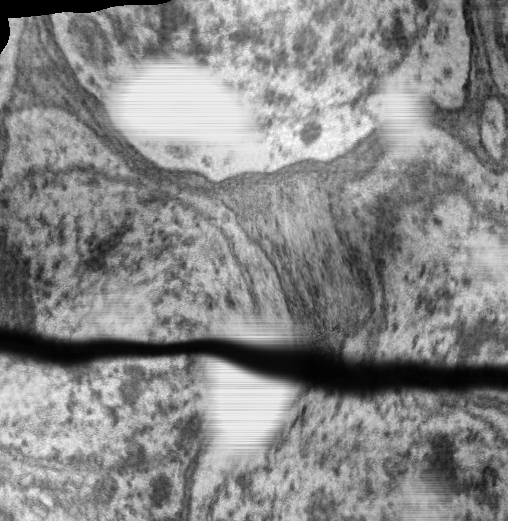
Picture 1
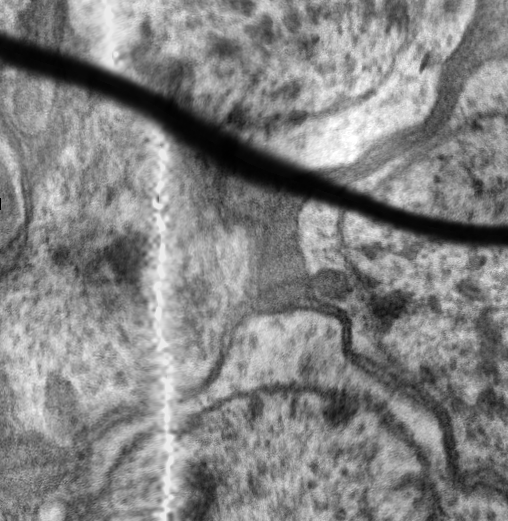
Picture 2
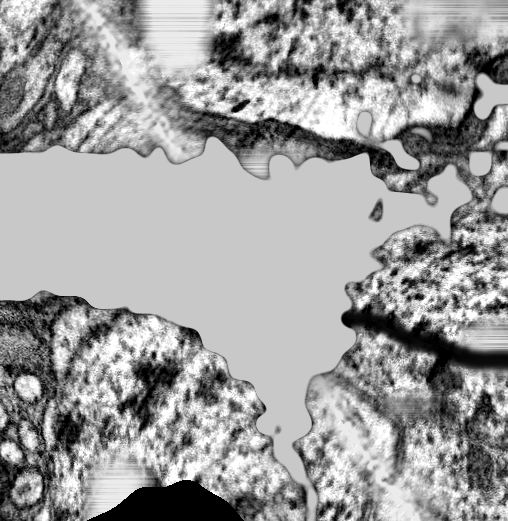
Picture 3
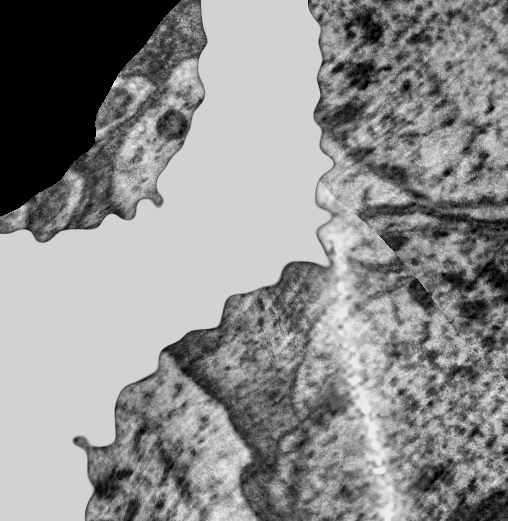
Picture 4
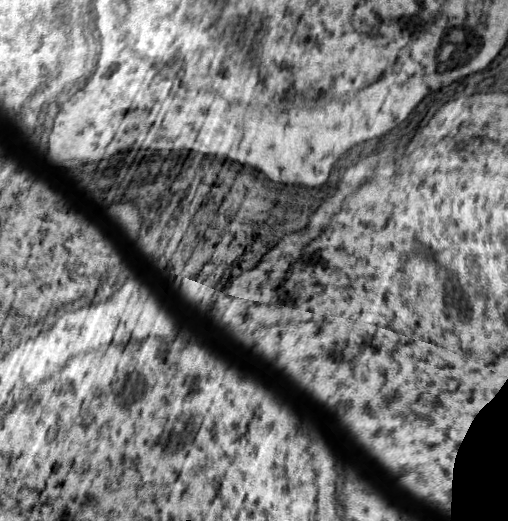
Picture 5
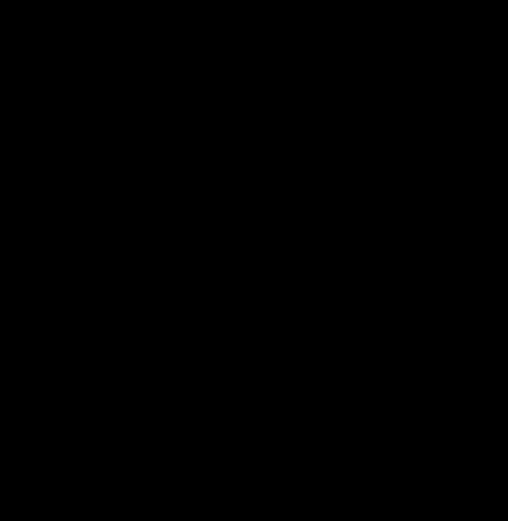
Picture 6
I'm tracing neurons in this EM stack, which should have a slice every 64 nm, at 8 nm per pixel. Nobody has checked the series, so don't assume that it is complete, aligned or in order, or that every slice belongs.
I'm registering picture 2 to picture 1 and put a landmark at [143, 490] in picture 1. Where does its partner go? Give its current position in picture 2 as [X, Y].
[493, 430]

